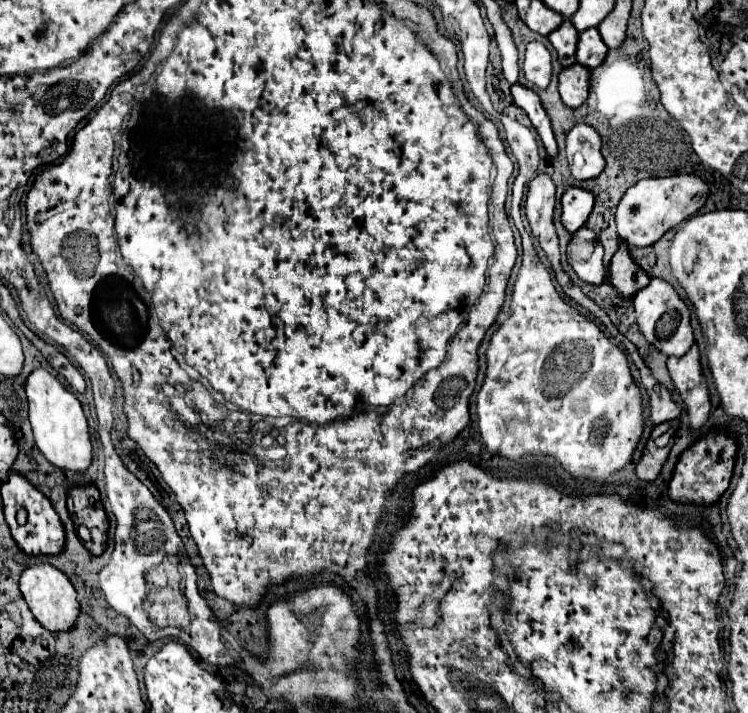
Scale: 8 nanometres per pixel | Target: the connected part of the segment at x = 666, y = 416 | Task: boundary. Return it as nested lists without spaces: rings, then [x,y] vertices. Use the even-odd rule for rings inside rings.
[[[632,350],[630,356],[632,356],[636,368],[640,370],[642,386],[644,386],[648,398],[650,398],[650,400],[648,400],[648,404],[650,404],[650,422],[652,422],[652,424],[662,424],[662,422],[666,422],[666,420],[678,418],[678,416],[680,416],[680,406],[672,400],[672,396],[668,394],[668,390],[666,390],[664,386],[660,386],[660,384],[652,378],[648,366],[644,364],[644,360],[640,358],[640,354],[638,354],[636,350]]]

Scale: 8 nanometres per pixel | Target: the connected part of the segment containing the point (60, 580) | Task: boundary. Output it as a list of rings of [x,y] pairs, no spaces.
[[[36,564],[36,566],[30,566],[22,572],[20,576],[20,592],[28,604],[28,608],[32,610],[34,618],[50,632],[56,632],[56,630],[70,630],[78,618],[78,612],[80,612],[80,604],[76,600],[76,590],[74,586],[70,584],[68,576],[50,566],[50,564]]]

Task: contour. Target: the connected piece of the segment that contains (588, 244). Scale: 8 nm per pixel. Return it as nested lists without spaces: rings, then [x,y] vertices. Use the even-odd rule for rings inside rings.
[[[580,228],[570,240],[566,256],[568,256],[568,264],[572,266],[572,270],[582,282],[592,286],[598,286],[600,282],[604,282],[604,276],[606,276],[606,268],[602,264],[604,248],[600,246],[592,230]]]

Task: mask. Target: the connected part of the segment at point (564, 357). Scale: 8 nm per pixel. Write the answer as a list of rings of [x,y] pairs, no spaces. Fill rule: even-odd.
[[[508,116],[502,118],[506,132],[506,142],[512,148],[512,154],[518,160],[518,176],[512,186],[512,207],[510,216],[516,228],[522,234],[522,266],[514,284],[514,298],[510,304],[510,316],[494,332],[490,346],[486,350],[486,376],[478,392],[476,410],[480,420],[480,436],[490,454],[498,454],[510,460],[520,460],[526,456],[550,456],[554,458],[574,480],[600,480],[608,478],[616,470],[624,468],[630,460],[640,436],[642,436],[642,406],[640,390],[632,380],[628,360],[624,352],[612,344],[594,320],[582,316],[578,310],[568,306],[556,292],[550,274],[540,264],[534,250],[530,234],[522,226],[520,205],[524,195],[524,186],[536,176],[538,168],[538,144],[534,134],[516,120]],[[510,400],[524,404],[524,410],[518,416],[510,418]]]

